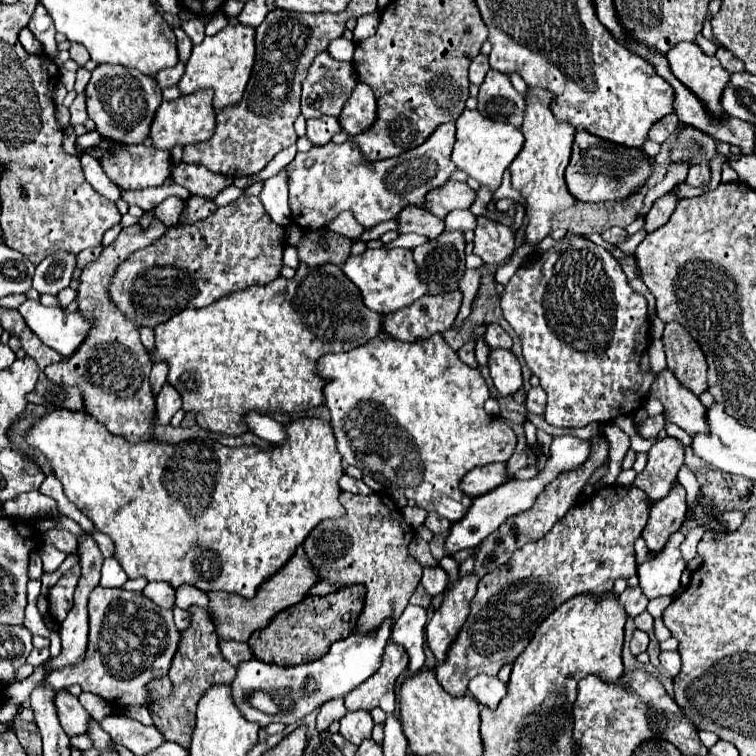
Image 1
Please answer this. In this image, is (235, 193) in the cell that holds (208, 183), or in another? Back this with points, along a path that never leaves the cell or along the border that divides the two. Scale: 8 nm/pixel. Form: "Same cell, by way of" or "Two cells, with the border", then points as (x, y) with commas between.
Two cells, with the border (212, 199), (215, 199), (221, 191), (223, 191), (224, 189), (233, 184)

